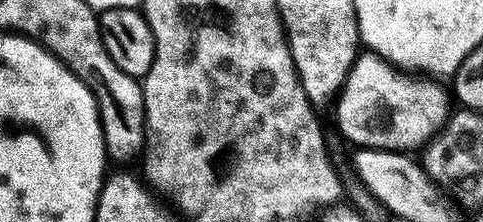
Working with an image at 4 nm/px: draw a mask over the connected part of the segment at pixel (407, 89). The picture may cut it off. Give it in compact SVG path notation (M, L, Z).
M371 51L361 52L352 64L347 79L344 80L343 89L335 98L336 125L346 140L353 141L353 146L366 149L412 151L415 145L420 147L431 141L432 136L439 133L450 116L448 101L444 98L443 91L436 85L439 84L428 79L415 79L397 71Z

